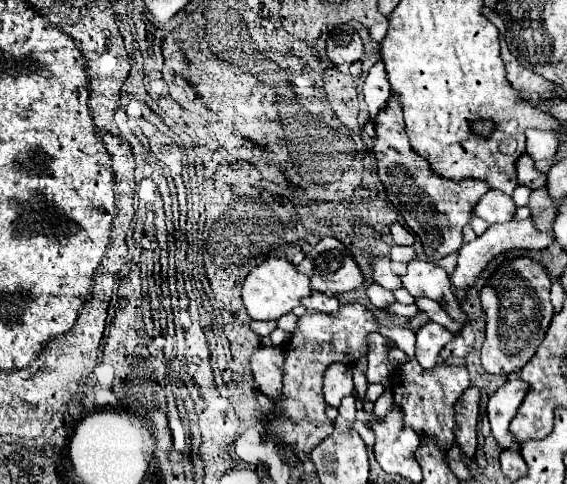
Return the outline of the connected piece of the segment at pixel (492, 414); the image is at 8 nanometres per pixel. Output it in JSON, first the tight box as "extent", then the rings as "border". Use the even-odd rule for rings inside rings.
{"extent":[488,378,526,450],"border":[[[520,378],[508,380],[500,386],[488,400],[488,420],[492,426],[492,436],[496,438],[502,450],[510,450],[516,444],[516,438],[510,430],[510,422],[514,420],[522,400],[526,394],[526,384]]]}

